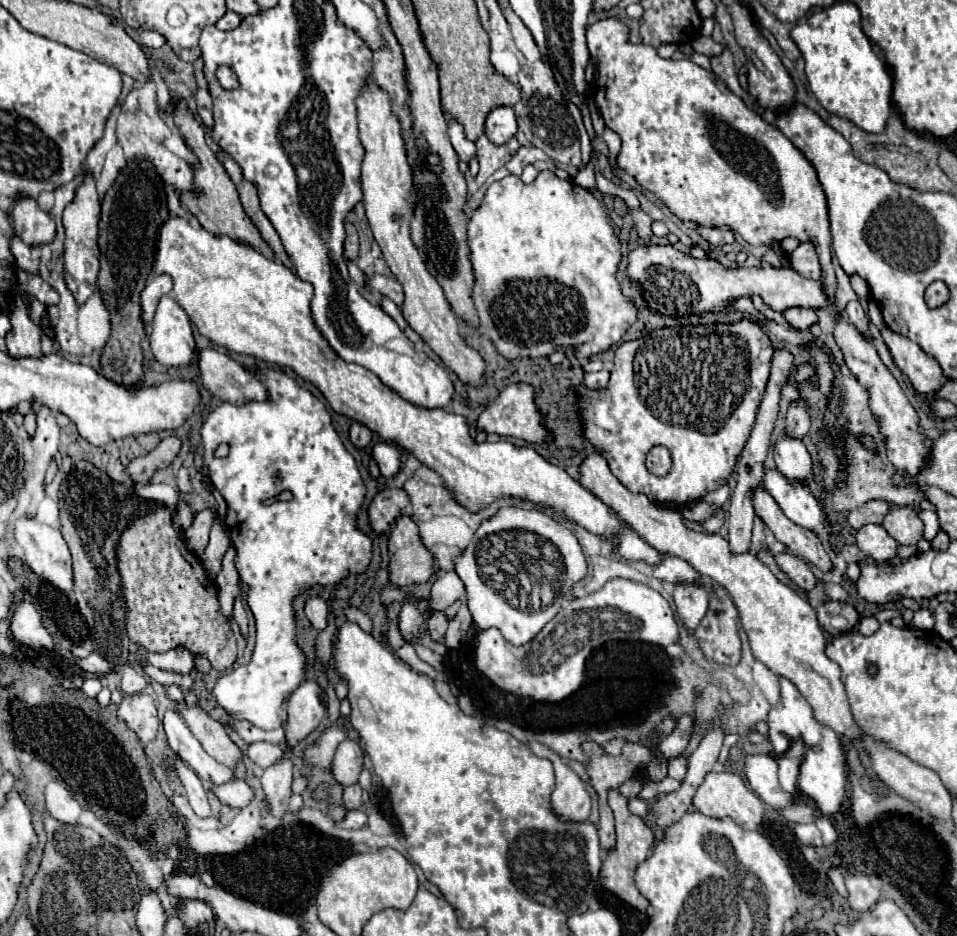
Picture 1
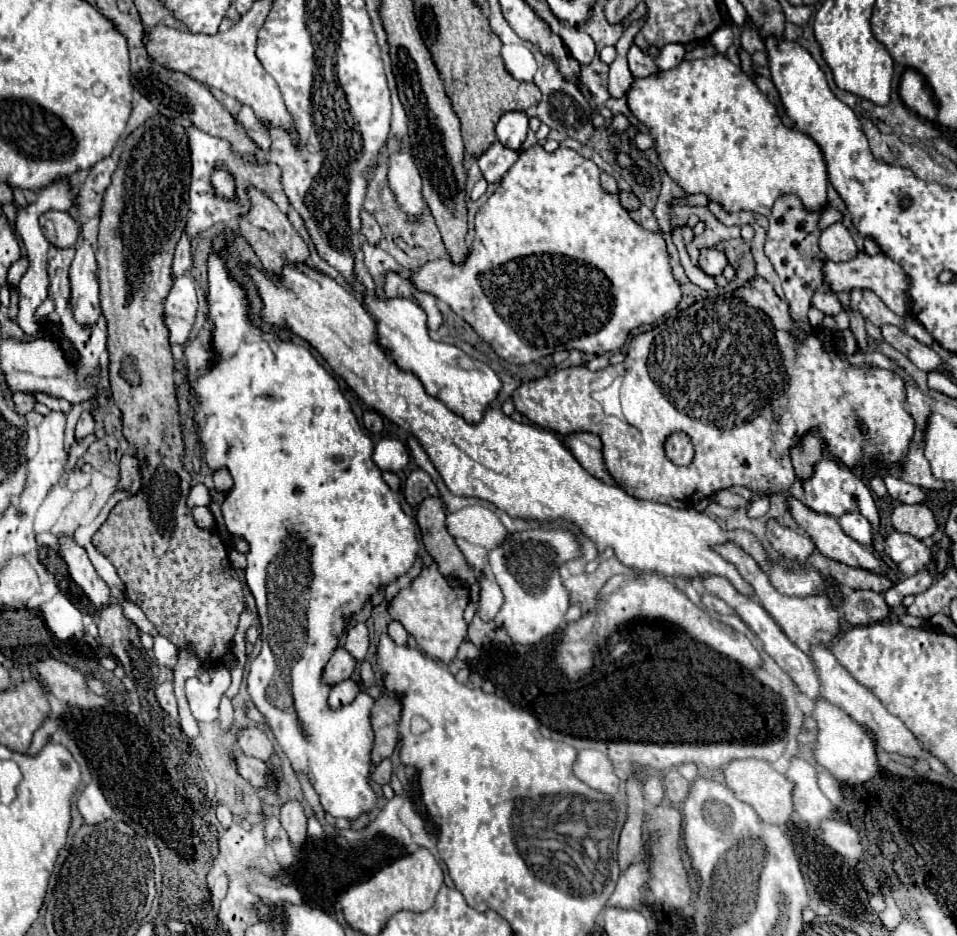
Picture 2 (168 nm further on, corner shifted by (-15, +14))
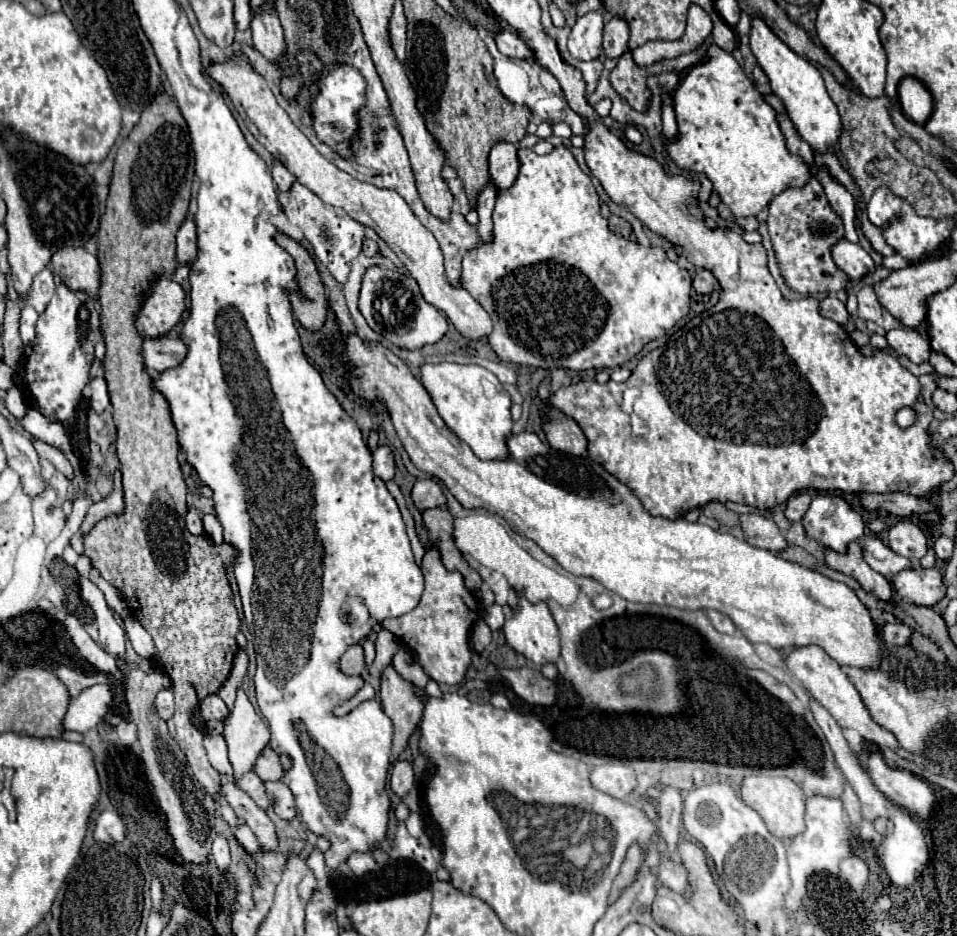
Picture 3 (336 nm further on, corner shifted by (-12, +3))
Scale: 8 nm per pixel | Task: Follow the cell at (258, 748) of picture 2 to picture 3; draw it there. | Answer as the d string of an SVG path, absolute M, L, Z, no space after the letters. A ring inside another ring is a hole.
M266 747L266 749L260 753L260 759L256 759L254 773L256 773L262 781L278 781L278 779L282 779L284 771L282 771L282 767L280 767L278 755L276 755L270 747Z

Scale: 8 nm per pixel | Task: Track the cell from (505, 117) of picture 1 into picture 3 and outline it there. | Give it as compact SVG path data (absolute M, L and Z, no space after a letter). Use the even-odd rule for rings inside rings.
M508 141L494 143L490 151L490 177L498 189L506 189L516 181L520 169L518 147Z

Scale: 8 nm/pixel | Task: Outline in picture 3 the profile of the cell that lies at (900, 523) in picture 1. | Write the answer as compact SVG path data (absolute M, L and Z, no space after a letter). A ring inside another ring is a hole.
M902 519L888 533L888 545L898 555L904 555L912 561L918 561L926 555L928 539L922 531L922 525L912 519Z

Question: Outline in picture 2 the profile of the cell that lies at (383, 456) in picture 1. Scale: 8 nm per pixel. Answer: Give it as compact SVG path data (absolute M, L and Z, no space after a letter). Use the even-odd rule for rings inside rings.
M381 438L375 444L373 450L373 462L377 464L379 470L389 470L389 472L399 472L407 466L409 454L407 448L395 440L395 438Z

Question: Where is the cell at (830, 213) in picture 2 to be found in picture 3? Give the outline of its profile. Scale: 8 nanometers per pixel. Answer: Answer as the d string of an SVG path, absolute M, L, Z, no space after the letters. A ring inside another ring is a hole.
M818 169L818 177L820 177L820 183L824 185L830 207L836 211L836 215L840 215L840 219L844 223L844 237L852 243L858 243L858 235L856 235L856 227L854 227L856 207L854 207L852 195L840 183L830 179L826 169Z

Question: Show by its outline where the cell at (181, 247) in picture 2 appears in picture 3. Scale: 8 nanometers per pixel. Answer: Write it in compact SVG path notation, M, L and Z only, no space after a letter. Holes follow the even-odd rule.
M184 221L178 231L178 263L188 265L196 257L196 225L194 221Z

